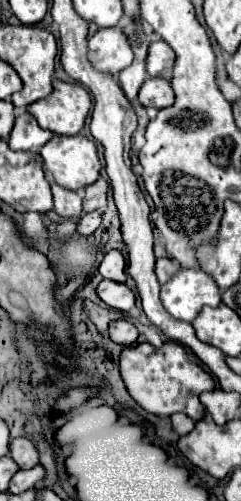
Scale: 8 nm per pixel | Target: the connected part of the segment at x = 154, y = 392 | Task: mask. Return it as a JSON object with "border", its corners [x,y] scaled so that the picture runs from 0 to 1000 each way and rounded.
{"border":[[[680,683],[664,695],[631,687],[556,687],[523,691],[498,711],[498,747],[539,782],[539,790],[606,818],[656,830],[705,830],[722,822],[763,822],[797,838],[846,834],[846,810],[822,798],[830,782],[888,778],[888,754],[846,743],[813,723],[772,707],[772,695],[739,683]]]}

